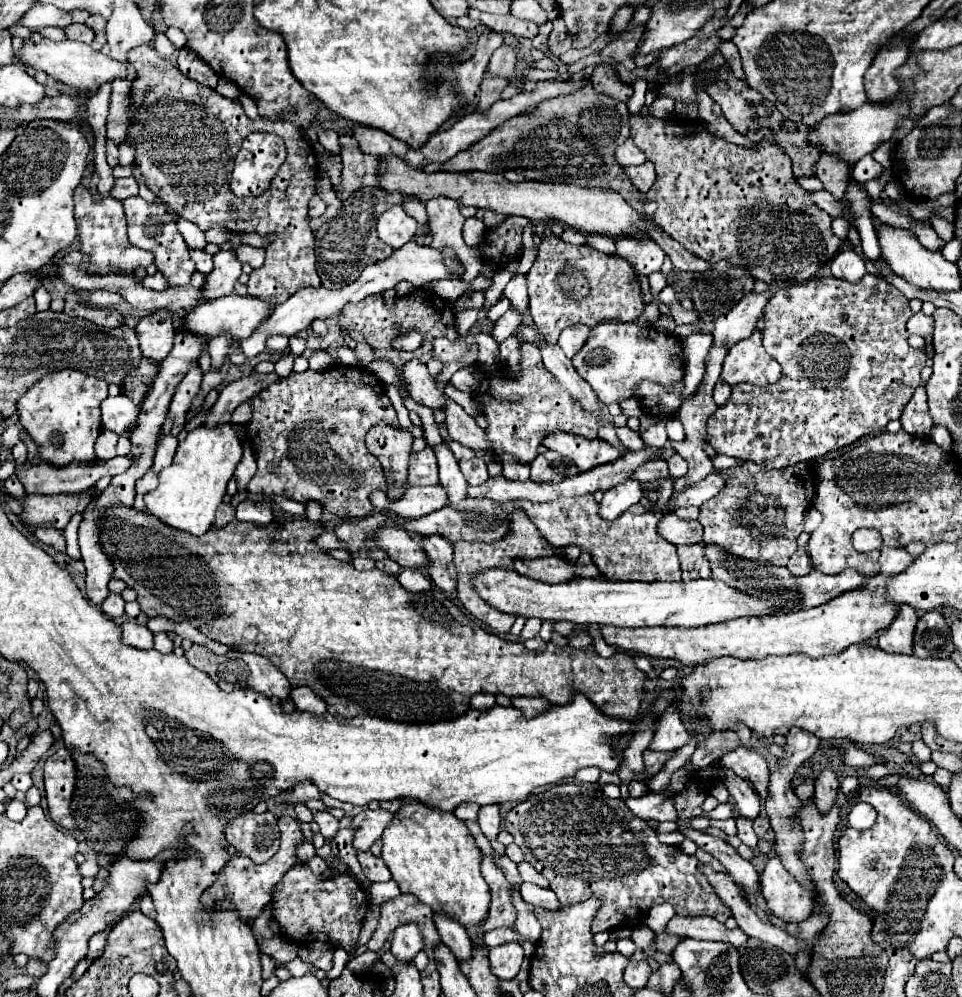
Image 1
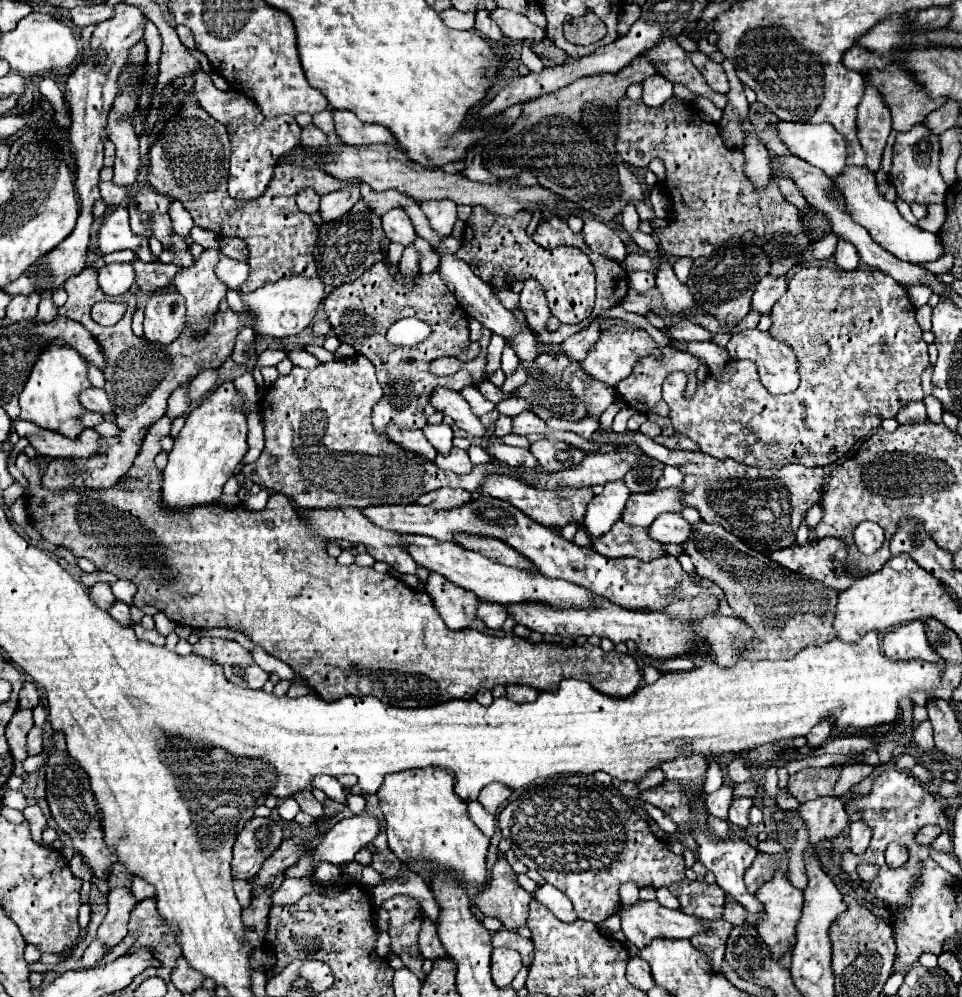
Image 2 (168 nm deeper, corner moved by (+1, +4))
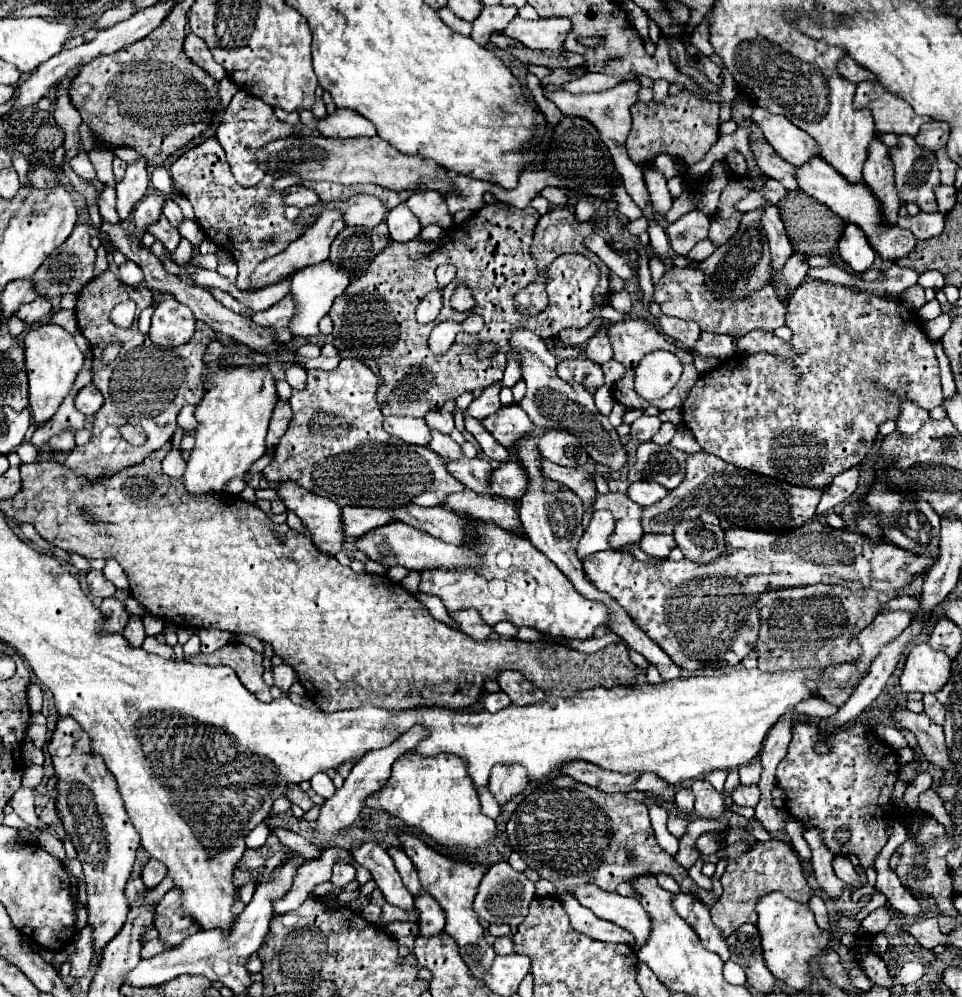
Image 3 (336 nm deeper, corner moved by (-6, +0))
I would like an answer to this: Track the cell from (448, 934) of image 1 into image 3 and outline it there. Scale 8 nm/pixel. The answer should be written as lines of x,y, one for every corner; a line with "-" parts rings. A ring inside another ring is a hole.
389,849
389,855
391,855
401,879
403,879
403,885
409,889
409,893
413,897
417,897
423,891
423,887
421,887
421,881
417,877
417,869
415,869
413,861
401,849

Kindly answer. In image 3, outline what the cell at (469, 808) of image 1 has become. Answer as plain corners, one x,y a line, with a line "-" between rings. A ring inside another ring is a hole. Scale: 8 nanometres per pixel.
487,787
481,791
479,799
481,799
481,811
483,811
489,819
497,819
497,815
499,815
499,805
497,805
497,801
493,799
493,795
489,793

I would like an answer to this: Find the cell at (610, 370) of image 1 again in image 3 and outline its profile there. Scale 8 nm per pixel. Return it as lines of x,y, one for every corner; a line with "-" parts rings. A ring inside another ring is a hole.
612,359
602,365
602,370
605,376
604,384
608,387
612,387
612,385
623,376
625,367
623,364

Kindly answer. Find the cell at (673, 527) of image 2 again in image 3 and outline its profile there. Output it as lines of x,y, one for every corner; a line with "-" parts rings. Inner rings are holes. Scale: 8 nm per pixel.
643,535
639,547
653,557
667,557
673,547
677,547
673,535

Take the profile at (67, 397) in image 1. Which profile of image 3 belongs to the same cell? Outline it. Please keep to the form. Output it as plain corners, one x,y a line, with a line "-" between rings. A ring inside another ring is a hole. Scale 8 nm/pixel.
49,323
25,335
25,361
27,361
27,377
29,377
31,417
37,425
43,425
55,415
63,399
71,393
73,383
79,371
83,369
85,357
81,349
75,345
71,333
67,333
59,325

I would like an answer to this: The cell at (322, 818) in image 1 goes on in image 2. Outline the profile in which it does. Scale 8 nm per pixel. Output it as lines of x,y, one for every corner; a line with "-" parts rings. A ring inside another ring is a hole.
308,789
296,793
294,799
298,801
298,805
300,805
300,809
302,809
304,813
308,813
308,815
312,815
312,817
320,817
320,815
322,815
322,803
316,801
314,795
312,795

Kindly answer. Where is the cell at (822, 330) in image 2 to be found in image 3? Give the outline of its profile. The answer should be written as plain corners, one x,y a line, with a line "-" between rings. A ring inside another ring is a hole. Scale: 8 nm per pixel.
809,279
805,283
799,285
799,289
793,293
789,305
787,305
787,315
785,315
785,325
793,331
791,337
791,347
793,347
793,361
797,365
797,369
785,367
783,363
777,361
775,355
771,353
755,353
755,355
735,355
727,361
723,361
719,367
703,373
699,377
699,381
695,383
695,387
691,387
685,403
683,403
683,423
691,429
691,433
695,435
697,443
701,445
701,449
705,453
713,453
719,459
735,465
735,467
743,467
761,475
769,475
775,477
779,481
785,483
793,483
793,485
803,485
803,487
827,487
833,477
837,477
839,473
859,465
865,455
871,451
875,437
879,433
879,425
885,423
887,419
897,419
899,417
899,409
903,399
913,399
915,405
931,411
933,407
943,403
943,393
941,393
941,381
939,381
939,367
937,367
937,357
935,351
931,347
931,341
927,339
923,327
921,327
921,317
917,311
911,311
905,307
903,301
899,299
891,299
885,295
877,295
871,291
861,291
855,287
845,287
845,285
833,285
827,281
819,281
819,279

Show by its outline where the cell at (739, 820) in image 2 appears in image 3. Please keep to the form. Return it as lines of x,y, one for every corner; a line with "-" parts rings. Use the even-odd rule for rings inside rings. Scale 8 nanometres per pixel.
739,785
733,795
731,795
733,803
741,805
741,807
755,807
759,803
759,789
757,785

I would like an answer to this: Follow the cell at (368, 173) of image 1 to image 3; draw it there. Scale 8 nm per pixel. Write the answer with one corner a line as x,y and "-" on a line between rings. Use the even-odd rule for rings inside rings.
327,209
319,215
319,219
299,237
295,239
283,253
271,257
271,259
265,259
253,273
251,277
251,283
253,287
267,287
267,285
273,285
273,283
279,283
283,277
303,269
303,267
309,267
309,265
317,265
317,263
323,263
327,257
329,257
329,245
333,243
335,235
345,227
343,223
343,213
341,211
333,211
333,209

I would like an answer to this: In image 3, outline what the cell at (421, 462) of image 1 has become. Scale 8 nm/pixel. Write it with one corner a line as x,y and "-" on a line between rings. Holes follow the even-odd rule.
385,417
383,427
389,435
395,435
397,439
403,439
411,445
427,445
431,439
429,427
425,425
425,419
415,417

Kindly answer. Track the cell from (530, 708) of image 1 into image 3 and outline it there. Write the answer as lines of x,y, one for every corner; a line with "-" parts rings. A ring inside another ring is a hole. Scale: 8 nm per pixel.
503,671
497,677
497,683
501,691
505,691
511,697
513,705
533,705
545,699
545,693
517,671

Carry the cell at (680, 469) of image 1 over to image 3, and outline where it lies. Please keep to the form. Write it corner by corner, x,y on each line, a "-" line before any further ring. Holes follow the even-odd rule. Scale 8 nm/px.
631,483
627,495
629,499
633,499
639,505
653,505
657,501
661,501
663,497
667,497
671,491
667,487
659,487
659,483

